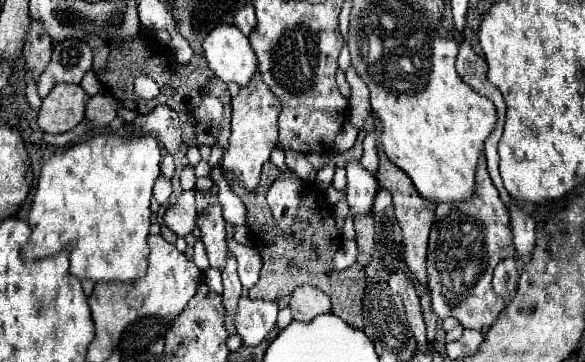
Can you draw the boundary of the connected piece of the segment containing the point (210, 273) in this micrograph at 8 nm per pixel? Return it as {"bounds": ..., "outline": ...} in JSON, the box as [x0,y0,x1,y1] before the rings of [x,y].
{"bounds":[203,268,223,292],"outline":[[[207,268],[205,270],[205,274],[203,274],[203,282],[211,288],[211,290],[215,290],[215,292],[223,292],[223,284],[221,284],[221,272],[219,270],[215,270],[215,268]]]}

